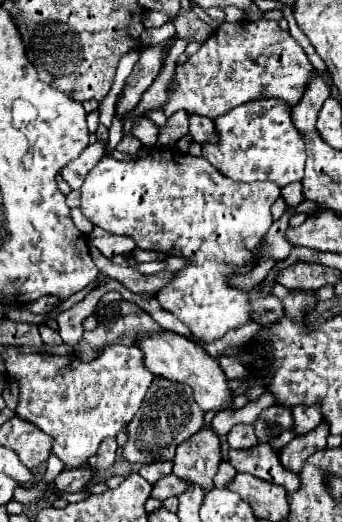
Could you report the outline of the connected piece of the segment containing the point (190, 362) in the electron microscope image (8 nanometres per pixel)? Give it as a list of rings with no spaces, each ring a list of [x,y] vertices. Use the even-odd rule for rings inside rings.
[[[163,331],[163,333],[153,333],[153,335],[139,335],[137,347],[143,351],[145,367],[153,375],[161,375],[165,379],[181,381],[181,383],[189,385],[193,389],[193,397],[195,397],[197,405],[203,411],[219,409],[221,405],[233,401],[231,399],[233,391],[229,387],[229,379],[227,379],[225,371],[219,367],[217,359],[211,357],[201,345],[193,343],[191,339],[177,335],[173,331]]]

